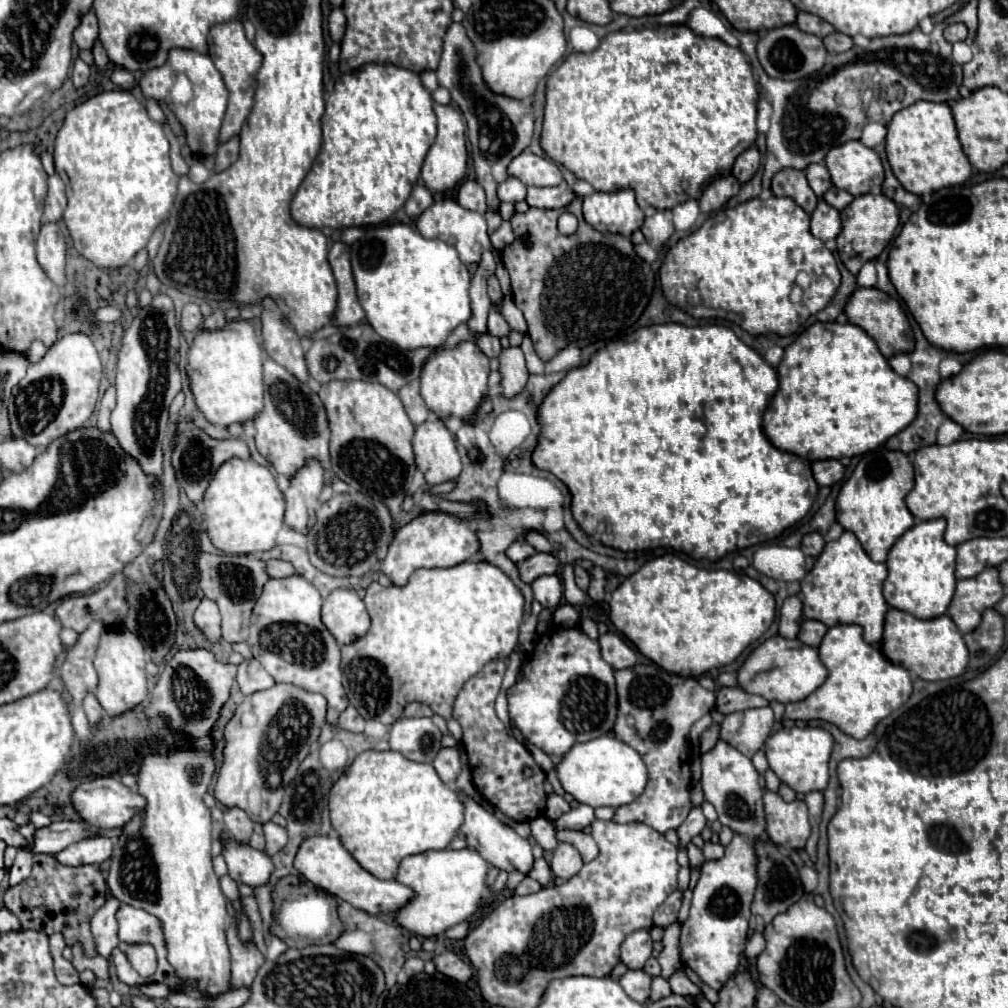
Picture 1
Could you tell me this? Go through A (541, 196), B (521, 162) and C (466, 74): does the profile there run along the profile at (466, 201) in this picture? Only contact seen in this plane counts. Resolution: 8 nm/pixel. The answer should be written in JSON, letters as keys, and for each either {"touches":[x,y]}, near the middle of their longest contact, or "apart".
{"A":"apart","B":"apart","C":{"touches":[484,192]}}

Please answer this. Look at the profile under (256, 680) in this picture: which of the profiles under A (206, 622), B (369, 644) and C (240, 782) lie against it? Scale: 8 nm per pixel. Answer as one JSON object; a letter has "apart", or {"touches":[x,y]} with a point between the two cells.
{"A":"apart","B":"apart","C":{"touches":[260,689]}}

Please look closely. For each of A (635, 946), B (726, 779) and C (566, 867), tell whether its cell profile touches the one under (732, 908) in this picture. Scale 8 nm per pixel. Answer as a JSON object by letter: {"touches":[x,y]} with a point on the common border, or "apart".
{"A":"apart","B":{"touches":[745,835]},"C":"apart"}

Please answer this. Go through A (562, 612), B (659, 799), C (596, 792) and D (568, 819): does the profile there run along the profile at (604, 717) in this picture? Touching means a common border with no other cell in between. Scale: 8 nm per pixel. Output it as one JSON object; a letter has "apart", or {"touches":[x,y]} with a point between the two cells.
{"A":{"touches":[566,627]},"B":{"touches":[617,700]},"C":{"touches":[586,741]},"D":"apart"}

